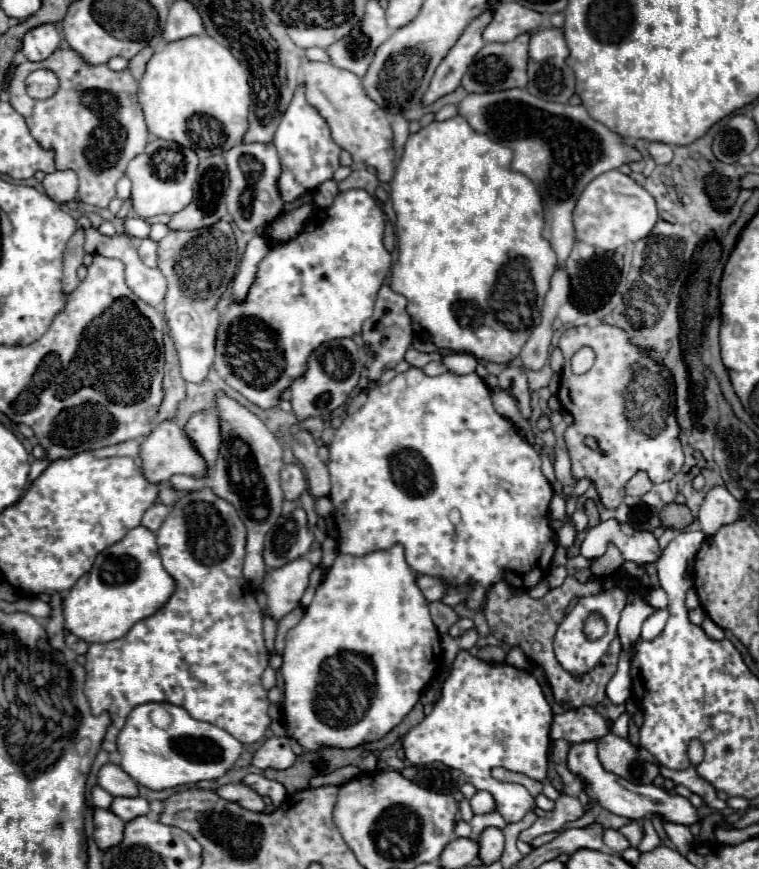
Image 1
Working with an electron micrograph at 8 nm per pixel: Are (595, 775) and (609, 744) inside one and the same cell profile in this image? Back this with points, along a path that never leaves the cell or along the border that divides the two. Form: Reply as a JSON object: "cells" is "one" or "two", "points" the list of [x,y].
{"cells":"two","points":[[598,739],[599,760],[601,760],[602,767],[606,771],[621,776],[622,779],[629,780],[633,784],[653,783]]}

